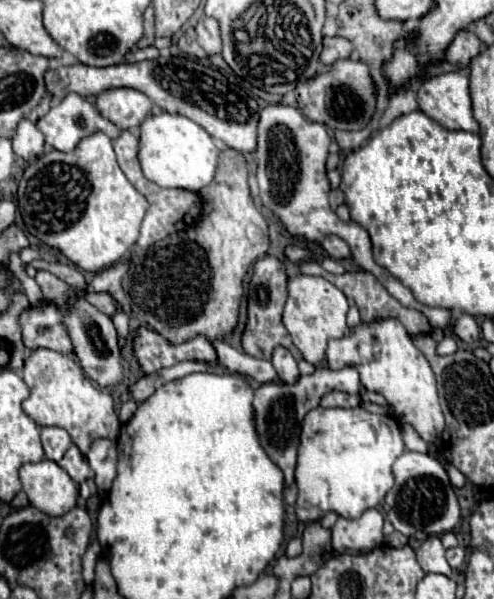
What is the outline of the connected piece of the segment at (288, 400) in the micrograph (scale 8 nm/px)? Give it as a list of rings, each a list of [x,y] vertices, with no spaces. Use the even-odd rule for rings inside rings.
[[[319,367],[311,375],[299,377],[299,381],[293,387],[287,387],[283,383],[267,383],[261,385],[255,391],[253,407],[255,407],[255,421],[257,421],[257,433],[261,439],[263,449],[269,453],[269,457],[283,469],[285,473],[285,485],[293,481],[295,473],[295,461],[297,461],[297,447],[299,447],[299,435],[297,427],[307,415],[307,411],[315,409],[321,401],[321,397],[329,391],[345,391],[349,395],[357,395],[361,389],[359,383],[359,373],[355,367],[343,367],[343,369],[329,369],[329,367]]]

